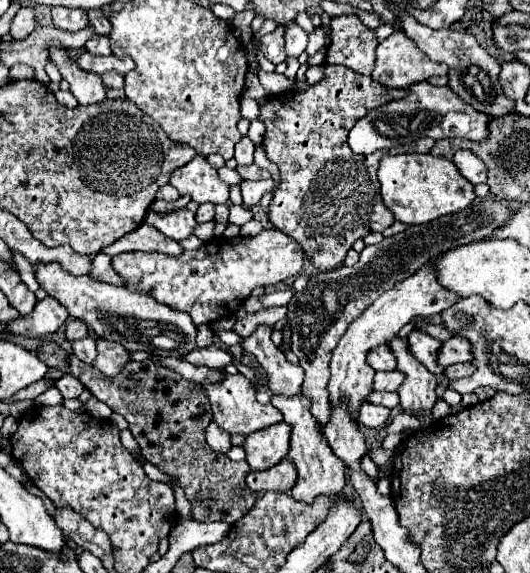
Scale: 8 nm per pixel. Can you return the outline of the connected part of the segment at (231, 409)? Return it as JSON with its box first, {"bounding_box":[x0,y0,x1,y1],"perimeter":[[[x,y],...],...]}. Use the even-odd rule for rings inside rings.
{"bounding_box":[202,373,282,435],"perimeter":[[[222,373],[222,375],[224,375],[222,381],[214,381],[210,385],[202,385],[202,389],[206,391],[208,401],[212,405],[214,421],[218,423],[220,429],[224,429],[230,435],[234,435],[234,433],[250,435],[250,433],[254,433],[258,429],[266,429],[266,427],[276,425],[276,423],[282,421],[282,413],[278,413],[278,409],[260,405],[256,401],[256,387],[250,383],[250,379],[246,379],[240,373],[236,373],[236,375]]]}

